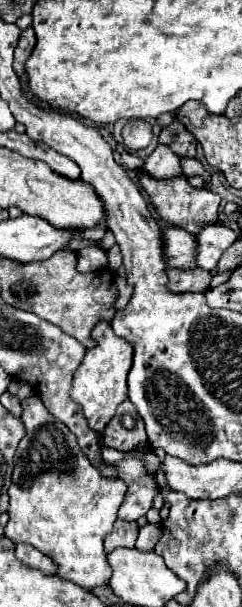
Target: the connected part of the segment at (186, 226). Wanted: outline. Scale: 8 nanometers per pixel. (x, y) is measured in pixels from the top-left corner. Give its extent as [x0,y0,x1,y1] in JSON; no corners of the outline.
[141,172,221,236]

